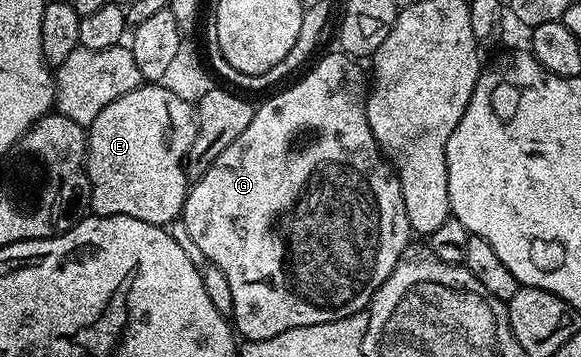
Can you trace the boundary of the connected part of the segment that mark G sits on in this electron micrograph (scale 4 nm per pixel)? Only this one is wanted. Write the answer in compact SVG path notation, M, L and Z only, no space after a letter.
M345 53L326 55L299 83L291 85L287 91L271 97L267 103L258 103L254 109L252 122L199 179L193 180L187 190L186 200L182 206L180 221L184 229L188 229L192 241L204 253L206 263L215 263L228 277L228 286L232 289L233 326L237 334L246 341L264 341L268 337L276 337L288 329L296 329L304 325L320 325L324 321L340 321L357 311L369 308L376 292L384 285L384 281L396 268L397 262L406 247L411 246L412 230L408 213L404 213L404 193L400 189L400 181L385 155L382 154L376 137L368 125L366 116L366 97L368 79L362 76L355 60Z

